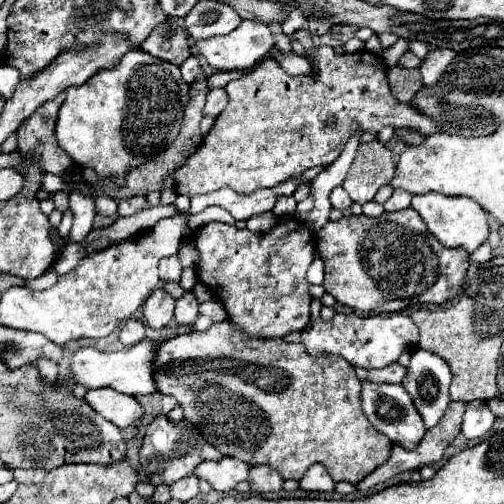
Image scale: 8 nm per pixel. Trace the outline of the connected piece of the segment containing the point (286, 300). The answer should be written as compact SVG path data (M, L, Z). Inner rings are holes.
M281 217L277 225L267 233L251 233L247 229L237 229L227 223L209 223L193 235L195 247L201 255L197 265L197 277L205 283L215 299L219 299L227 309L227 321L241 333L249 337L275 339L285 337L293 331L303 331L309 319L309 283L305 271L315 257L315 235L305 223L295 217Z

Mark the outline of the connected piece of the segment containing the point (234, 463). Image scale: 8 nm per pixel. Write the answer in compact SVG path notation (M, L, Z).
M223 457L219 461L203 461L195 475L207 479L215 491L231 491L237 483L245 481L249 475L249 465L233 457Z

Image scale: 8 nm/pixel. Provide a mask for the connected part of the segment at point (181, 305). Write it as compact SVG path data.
M187 291L175 303L175 321L179 325L193 325L193 321L197 319L197 305L199 305L199 301L195 299L195 295L191 291Z

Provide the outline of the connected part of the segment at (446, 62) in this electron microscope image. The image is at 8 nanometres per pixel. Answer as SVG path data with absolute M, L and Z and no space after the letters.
M435 49L435 51L429 51L427 57L421 63L423 83L427 87L437 85L439 79L443 77L443 73L447 71L447 67L453 63L453 59L455 59L455 51L451 51L451 49Z

